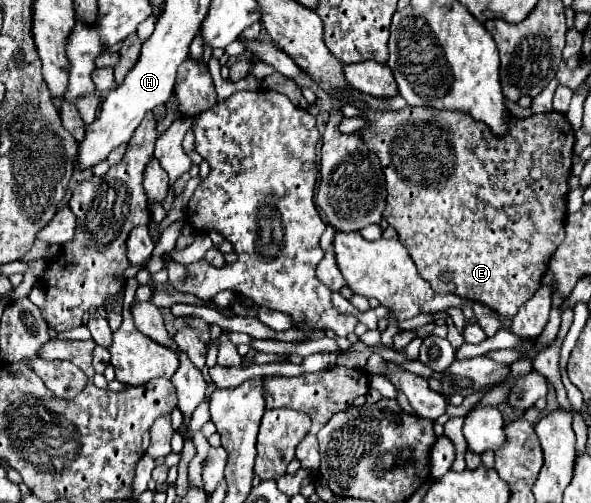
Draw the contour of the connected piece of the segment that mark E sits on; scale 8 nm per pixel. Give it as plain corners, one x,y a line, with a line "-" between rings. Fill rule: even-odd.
353,99
347,103
361,109
367,127
359,135
367,149
379,157
385,173
387,205
383,219
397,231
419,275
431,283
435,293
455,293
491,307
501,317
513,317
541,287
549,259
565,239
565,195
575,143
565,115
551,111
529,119
511,119
509,133
495,137
485,123
457,111
407,105
399,113
377,113
377,109
365,109
-
445,273
453,277
447,279

